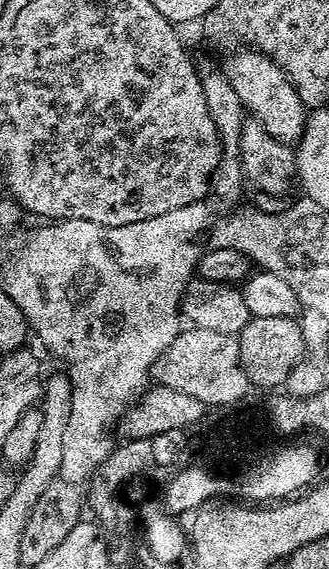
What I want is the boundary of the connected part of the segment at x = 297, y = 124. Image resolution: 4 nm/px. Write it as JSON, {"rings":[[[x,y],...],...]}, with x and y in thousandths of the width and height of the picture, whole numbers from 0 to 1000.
{"rings":[[[739,86],[711,90],[684,109],[675,109],[681,130],[699,141],[699,155],[723,162],[723,176],[736,176],[745,195],[790,214],[821,239],[860,251],[909,251],[912,241],[924,236],[939,195],[891,155],[872,127],[787,88]]]}

